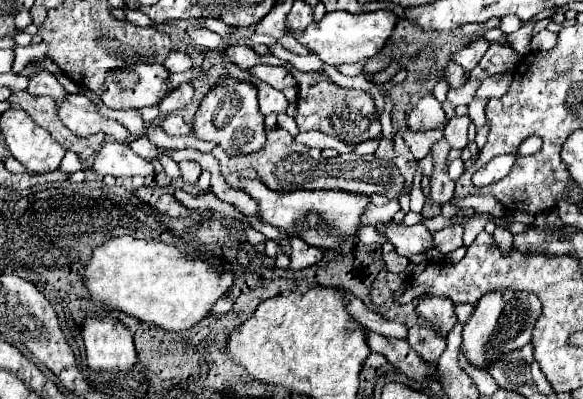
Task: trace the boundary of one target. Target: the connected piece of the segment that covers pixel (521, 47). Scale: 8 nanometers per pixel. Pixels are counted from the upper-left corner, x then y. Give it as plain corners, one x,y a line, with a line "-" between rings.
536,22
526,23
517,32
505,36
509,45
522,57
531,52
531,33
535,24

